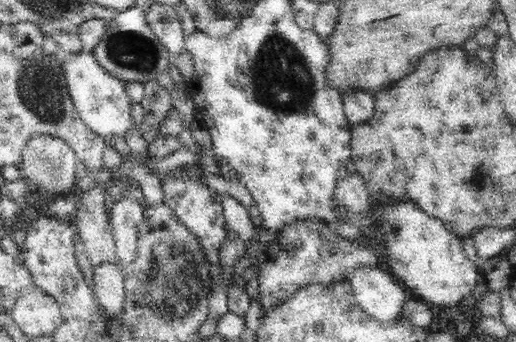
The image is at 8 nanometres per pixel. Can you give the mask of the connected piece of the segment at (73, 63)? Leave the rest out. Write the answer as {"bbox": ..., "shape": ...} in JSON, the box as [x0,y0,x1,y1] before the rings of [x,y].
{"bbox":[63,51,139,141],"shape":[[[84,51],[77,55],[69,55],[63,64],[65,77],[69,86],[71,99],[75,104],[78,116],[90,127],[92,132],[100,135],[108,141],[112,137],[118,137],[128,141],[129,134],[136,131],[139,136],[138,125],[132,122],[130,106],[134,103],[124,90],[124,82],[108,74],[96,57],[91,52]]]}

